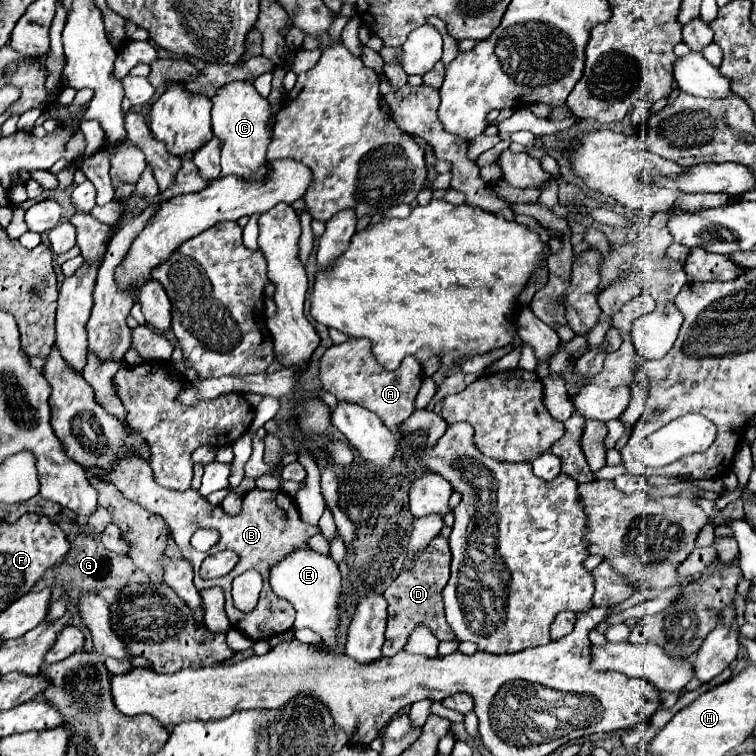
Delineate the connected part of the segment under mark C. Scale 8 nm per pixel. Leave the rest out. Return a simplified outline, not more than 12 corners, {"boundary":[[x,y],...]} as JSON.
{"boundary":[[251,82],[211,98],[221,176],[265,180],[271,106]]}

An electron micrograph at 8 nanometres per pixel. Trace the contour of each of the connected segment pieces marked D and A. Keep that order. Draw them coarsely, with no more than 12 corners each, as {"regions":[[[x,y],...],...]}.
{"regions":[[[447,538],[413,554],[383,596],[383,656],[395,656],[419,622],[455,638],[441,592],[451,564]],[[371,342],[327,348],[319,380],[391,432],[411,416],[421,364],[383,370]]]}

